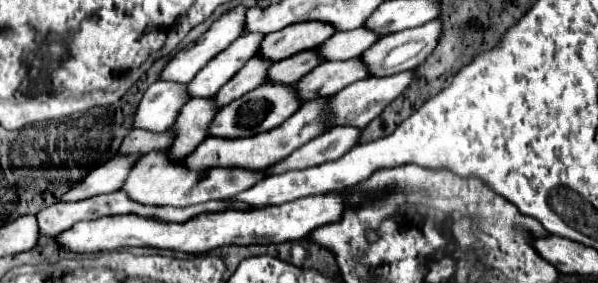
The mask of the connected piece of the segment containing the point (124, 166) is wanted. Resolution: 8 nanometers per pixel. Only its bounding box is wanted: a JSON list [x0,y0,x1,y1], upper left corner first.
[62,153,138,201]

